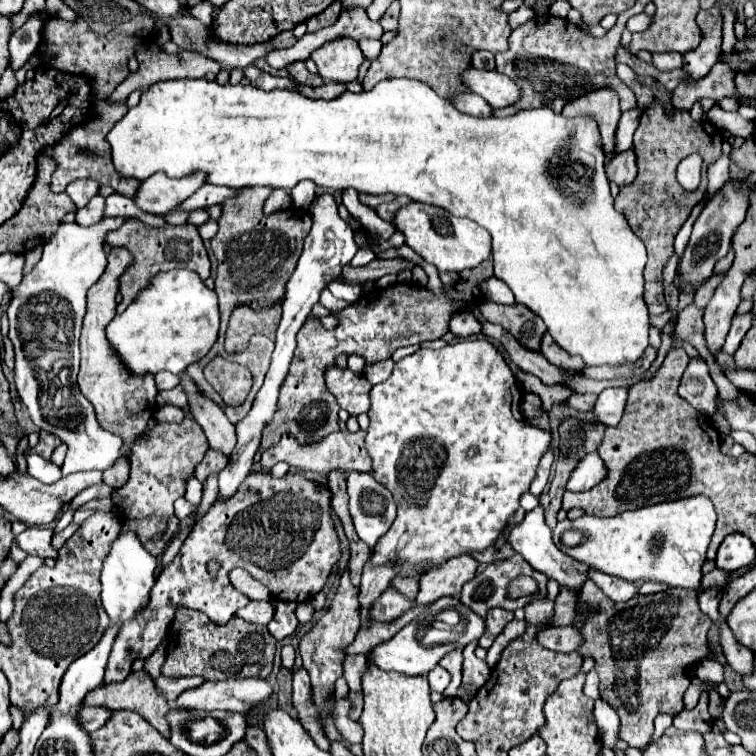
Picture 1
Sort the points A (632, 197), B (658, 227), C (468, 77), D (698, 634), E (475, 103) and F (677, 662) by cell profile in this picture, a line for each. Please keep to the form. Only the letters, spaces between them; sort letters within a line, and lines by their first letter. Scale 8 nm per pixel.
A B
C
D F
E

